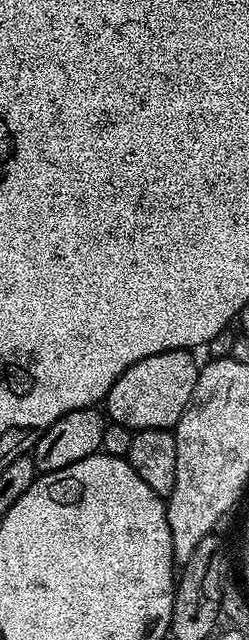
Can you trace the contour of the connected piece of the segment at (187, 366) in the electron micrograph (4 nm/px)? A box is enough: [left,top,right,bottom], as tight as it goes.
[106,350,199,432]

